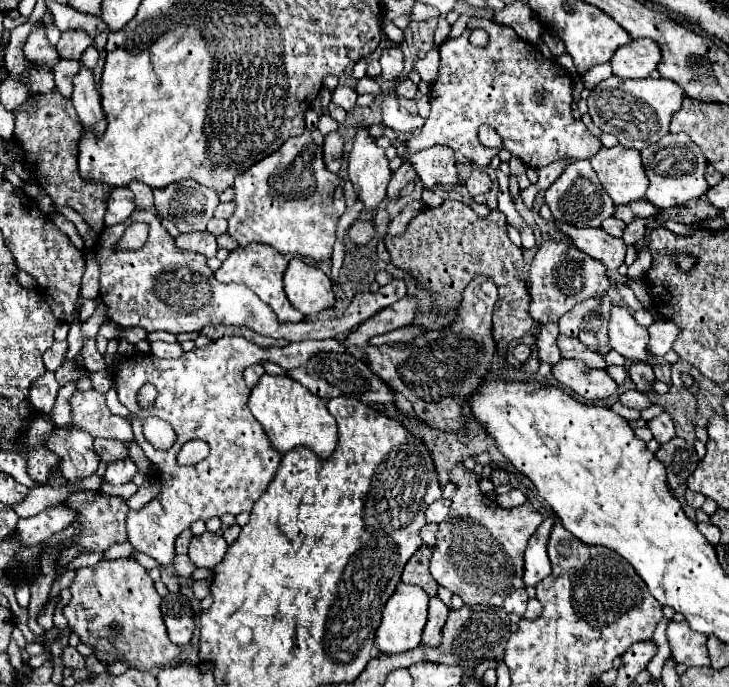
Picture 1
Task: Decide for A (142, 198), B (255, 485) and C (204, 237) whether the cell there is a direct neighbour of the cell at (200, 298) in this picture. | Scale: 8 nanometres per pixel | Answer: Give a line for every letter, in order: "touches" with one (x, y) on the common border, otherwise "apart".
A: touches (145, 209)
B: touches (351, 329)
C: touches (189, 250)

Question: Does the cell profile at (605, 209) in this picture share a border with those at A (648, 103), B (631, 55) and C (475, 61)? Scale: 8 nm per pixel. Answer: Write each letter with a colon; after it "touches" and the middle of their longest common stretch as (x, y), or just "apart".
A: apart
B: apart
C: touches (582, 158)

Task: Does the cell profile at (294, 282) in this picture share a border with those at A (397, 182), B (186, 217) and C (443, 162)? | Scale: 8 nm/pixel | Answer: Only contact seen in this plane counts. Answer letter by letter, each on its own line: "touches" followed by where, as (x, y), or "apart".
A: apart
B: apart
C: apart

